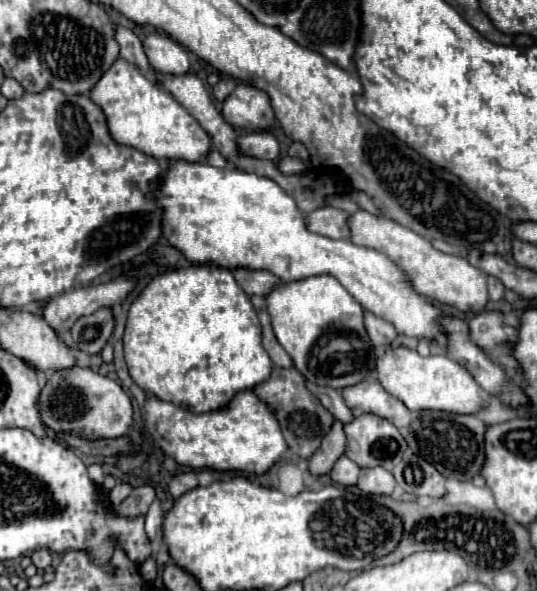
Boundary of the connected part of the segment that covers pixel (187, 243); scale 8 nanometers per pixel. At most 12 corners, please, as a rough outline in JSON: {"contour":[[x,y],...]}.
{"contour":[[167,161],[163,237],[195,265],[337,277],[397,333],[445,313],[389,257],[311,233],[269,177]]}

